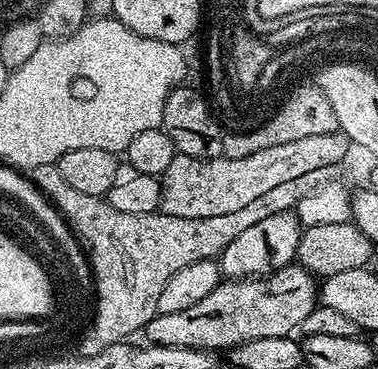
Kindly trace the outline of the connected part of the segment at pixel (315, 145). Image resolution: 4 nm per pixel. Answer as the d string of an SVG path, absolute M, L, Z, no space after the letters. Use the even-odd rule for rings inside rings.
M333 132L322 136L305 136L303 140L290 140L290 144L276 144L274 148L262 148L262 152L254 152L254 156L241 158L195 158L176 153L174 160L170 160L170 168L166 168L160 178L159 213L205 218L238 212L238 208L246 208L246 204L258 200L258 196L266 196L270 188L278 188L278 184L286 184L286 180L294 180L318 168L339 167L348 150L348 139L339 132Z

